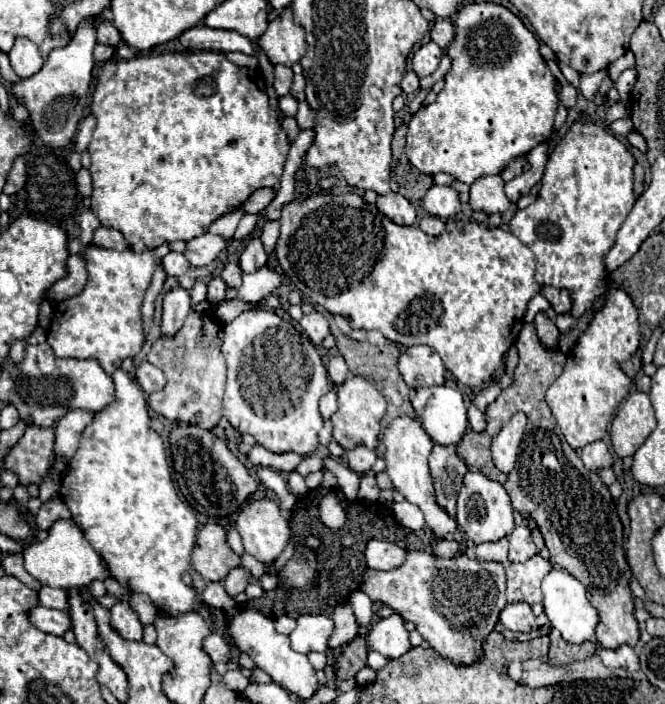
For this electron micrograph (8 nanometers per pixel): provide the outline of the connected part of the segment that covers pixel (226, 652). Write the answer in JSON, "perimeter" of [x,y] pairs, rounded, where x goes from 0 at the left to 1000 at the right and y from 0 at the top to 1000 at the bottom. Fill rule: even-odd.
{"perimeter":[[[313,901],[304,912],[304,923],[316,932],[316,938],[325,943],[325,940],[343,940],[346,938],[346,918],[343,912],[337,909],[337,903],[328,903],[328,901]]]}

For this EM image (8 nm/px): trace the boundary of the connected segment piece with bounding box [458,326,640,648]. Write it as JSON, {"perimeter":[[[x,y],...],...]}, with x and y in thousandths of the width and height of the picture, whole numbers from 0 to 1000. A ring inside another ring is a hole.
{"perimeter":[[[803,463],[785,466],[776,483],[776,497],[779,520],[773,526],[773,545],[764,554],[755,554],[746,571],[731,580],[731,611],[725,616],[704,611],[698,628],[689,634],[689,645],[737,682],[749,682],[767,702],[773,724],[788,739],[800,736],[809,744],[830,787],[827,798],[842,801],[884,835],[890,832],[890,847],[884,847],[884,852],[902,869],[902,889],[896,892],[902,918],[956,918],[962,909],[962,895],[959,881],[953,878],[953,847],[947,838],[950,813],[935,778],[938,747],[929,733],[929,719],[923,716],[914,690],[902,682],[902,676],[878,665],[872,648],[845,619],[833,619],[839,602],[818,568],[824,548],[845,531],[851,503],[842,494],[821,494],[812,486]],[[767,585],[788,585],[794,591],[791,616],[782,631],[776,676],[770,676],[770,682],[767,673],[758,673],[743,662],[737,642],[743,619],[767,597]]]}

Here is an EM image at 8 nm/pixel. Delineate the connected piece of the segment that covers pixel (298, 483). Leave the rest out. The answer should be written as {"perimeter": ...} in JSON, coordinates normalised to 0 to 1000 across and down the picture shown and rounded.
{"perimeter":[[[439,668],[439,670],[433,673],[433,690],[436,690],[439,702],[445,702],[445,705],[457,705],[457,702],[463,699],[463,693],[460,693],[460,688],[457,688],[457,679],[454,679],[445,668]]]}

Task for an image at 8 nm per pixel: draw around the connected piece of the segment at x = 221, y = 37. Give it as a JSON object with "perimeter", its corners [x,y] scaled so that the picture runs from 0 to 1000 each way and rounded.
{"perimeter":[[[307,34],[274,45],[271,60],[280,71],[328,71],[328,74],[382,77],[376,54],[370,54],[358,45],[349,45],[349,43],[313,40]]]}

